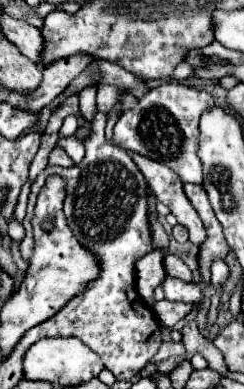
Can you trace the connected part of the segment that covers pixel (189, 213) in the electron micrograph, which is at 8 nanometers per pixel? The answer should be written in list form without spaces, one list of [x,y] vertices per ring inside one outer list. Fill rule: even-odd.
[[[129,152],[129,156],[147,178],[153,196],[169,206],[179,224],[183,224],[189,230],[189,240],[199,246],[205,240],[205,228],[201,224],[199,214],[195,212],[195,208],[183,192],[181,178],[177,178],[177,174],[173,174],[173,170],[169,170],[167,166],[161,166],[161,162],[145,158],[137,152]]]

